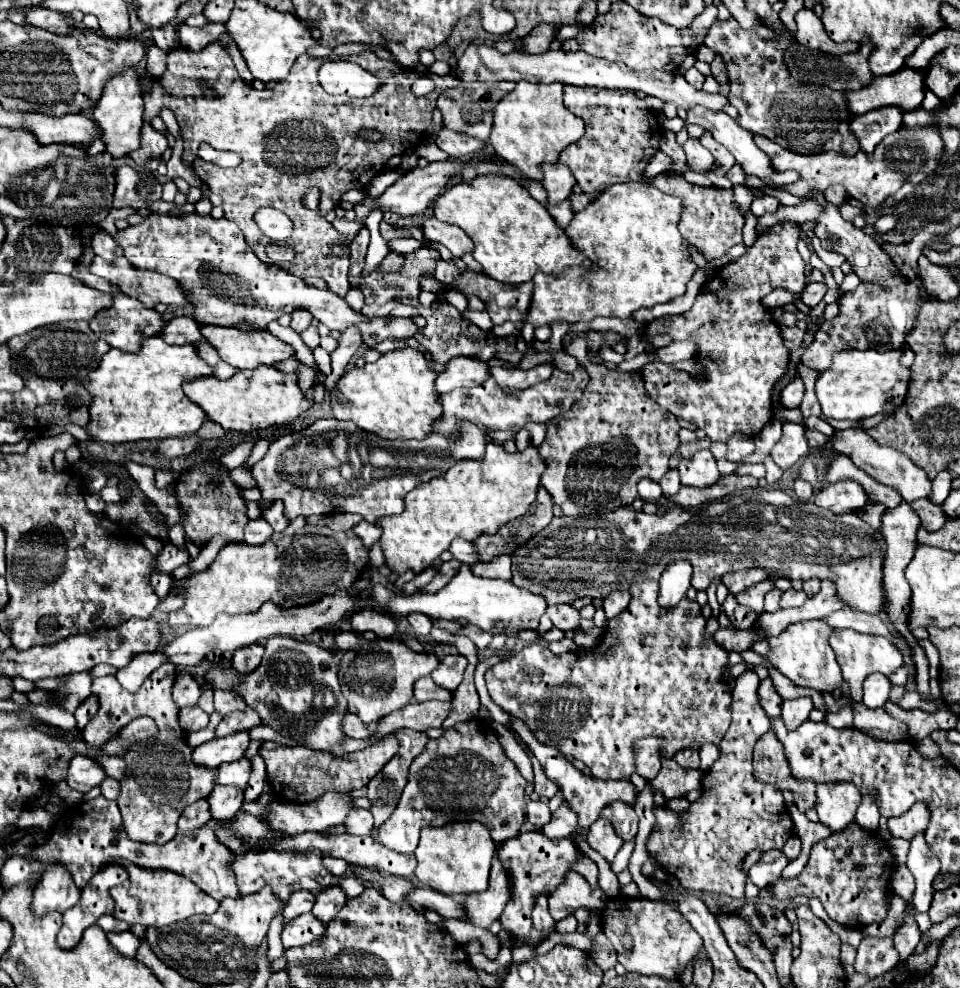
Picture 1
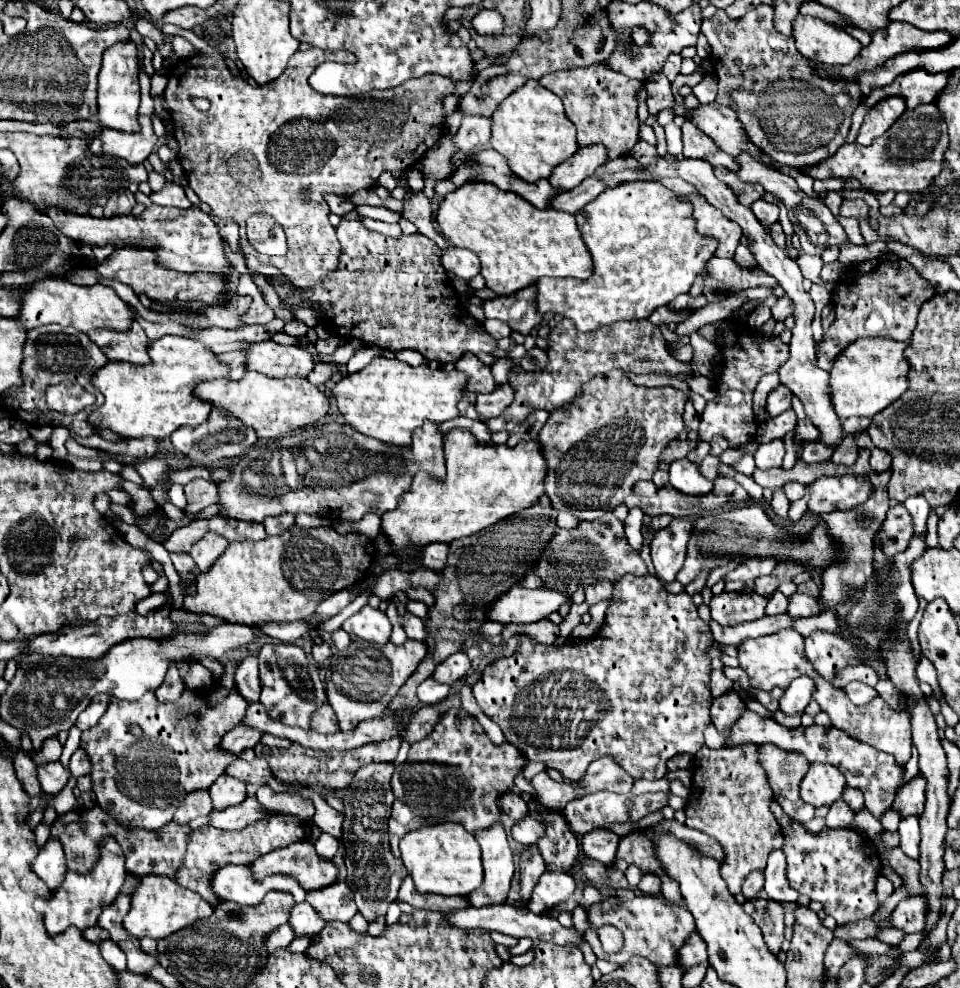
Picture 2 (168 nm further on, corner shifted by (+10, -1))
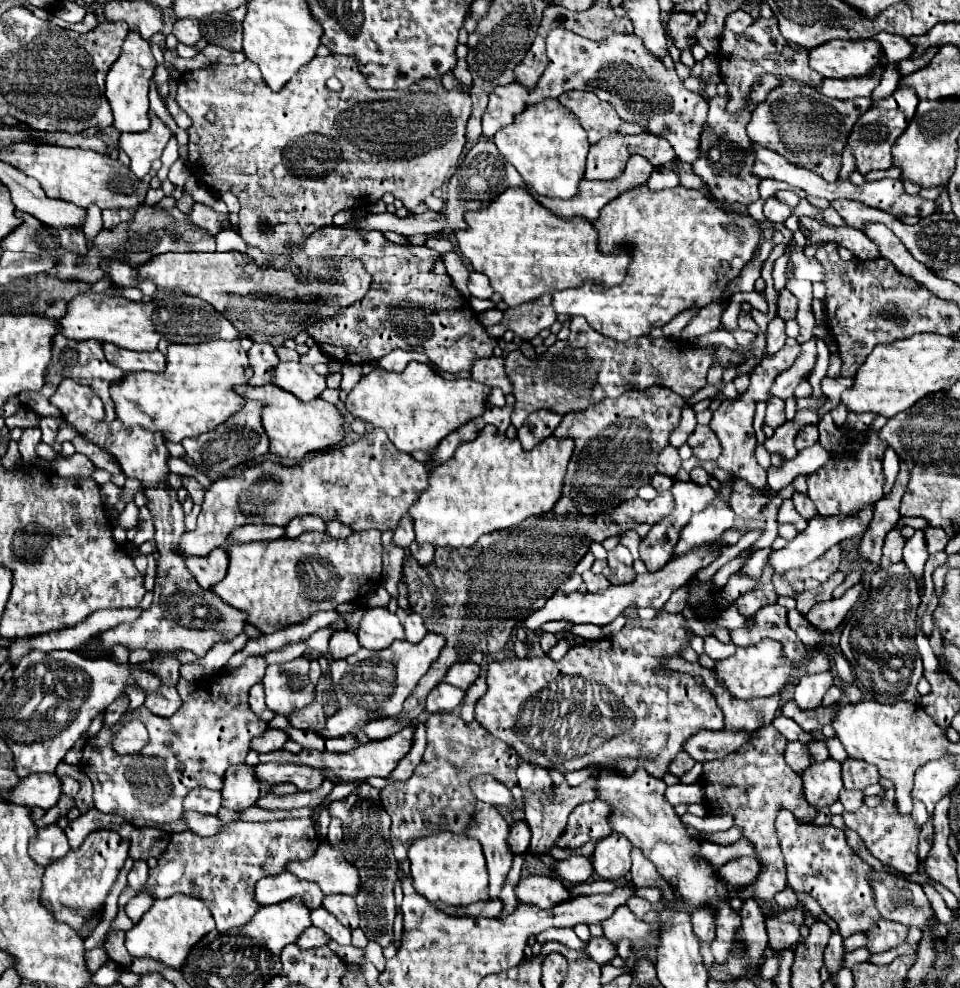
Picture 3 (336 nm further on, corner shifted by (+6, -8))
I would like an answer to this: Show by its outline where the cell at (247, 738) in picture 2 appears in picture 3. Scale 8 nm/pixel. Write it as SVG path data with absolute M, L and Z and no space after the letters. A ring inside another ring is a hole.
M266 729L262 735L258 735L258 737L254 737L250 741L250 749L254 749L256 753L268 753L268 751L282 749L284 741L286 741L284 731L280 731L280 729Z

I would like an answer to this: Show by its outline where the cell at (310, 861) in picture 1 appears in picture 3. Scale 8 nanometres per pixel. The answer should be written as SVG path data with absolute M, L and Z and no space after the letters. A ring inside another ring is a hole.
M320 845L306 861L290 861L286 871L300 879L318 883L324 895L356 895L358 891L358 871L344 859L342 851L332 845Z

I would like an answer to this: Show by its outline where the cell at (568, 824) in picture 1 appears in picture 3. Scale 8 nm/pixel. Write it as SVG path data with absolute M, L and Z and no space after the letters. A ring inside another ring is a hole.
M518 821L516 825L512 825L510 829L510 849L520 855L520 853L526 853L528 851L528 845L530 845L530 825L526 821Z

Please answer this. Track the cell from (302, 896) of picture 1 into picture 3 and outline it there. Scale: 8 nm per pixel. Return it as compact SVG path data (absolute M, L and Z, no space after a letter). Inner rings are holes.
M308 927L300 939L296 939L296 945L302 949L310 949L310 947L318 947L318 945L326 945L330 941L328 935L324 935L320 929L316 927Z

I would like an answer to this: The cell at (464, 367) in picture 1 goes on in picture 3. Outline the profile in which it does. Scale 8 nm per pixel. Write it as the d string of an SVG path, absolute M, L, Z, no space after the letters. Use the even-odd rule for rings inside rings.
M488 357L488 359L476 359L472 365L472 379L478 383L484 383L488 387L500 387L504 395L512 391L510 381L504 373L504 359L502 357Z

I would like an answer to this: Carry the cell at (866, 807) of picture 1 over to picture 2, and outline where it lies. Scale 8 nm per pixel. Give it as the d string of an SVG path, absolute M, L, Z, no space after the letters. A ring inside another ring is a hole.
M846 786L846 792L842 792L842 800L844 800L854 812L858 812L858 810L864 806L864 796L862 796L862 792L858 792L856 788L848 788L848 786Z

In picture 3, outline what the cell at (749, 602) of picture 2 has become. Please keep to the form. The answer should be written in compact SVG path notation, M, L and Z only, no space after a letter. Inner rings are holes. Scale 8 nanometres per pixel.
M778 603L766 605L752 617L746 617L746 623L742 627L730 629L730 637L736 645L752 645L754 641L762 641L764 637L778 639L782 641L784 651L786 655L790 655L792 661L802 661L806 657L806 647L788 627L786 609Z

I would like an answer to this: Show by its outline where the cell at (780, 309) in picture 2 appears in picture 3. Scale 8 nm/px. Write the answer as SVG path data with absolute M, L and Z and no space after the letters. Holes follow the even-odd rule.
M776 315L770 321L768 331L766 331L766 341L768 341L766 351L768 351L768 355L774 353L774 351L780 351L784 347L784 341L786 341L786 331L784 329L786 329L786 321L780 315Z

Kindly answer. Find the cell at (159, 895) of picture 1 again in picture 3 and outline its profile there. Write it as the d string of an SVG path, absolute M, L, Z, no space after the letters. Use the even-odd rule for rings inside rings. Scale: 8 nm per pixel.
M172 895L168 899L156 899L142 915L142 919L130 931L126 931L126 949L134 957L148 955L164 965L178 969L182 967L182 959L186 959L186 951L190 951L190 947L212 929L214 917L198 897Z

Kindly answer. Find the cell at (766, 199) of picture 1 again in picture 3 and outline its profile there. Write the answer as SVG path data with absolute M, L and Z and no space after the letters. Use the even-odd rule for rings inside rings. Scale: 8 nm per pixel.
M772 195L770 199L764 201L764 215L772 223L784 223L792 215L792 211L784 203L780 203L776 195Z

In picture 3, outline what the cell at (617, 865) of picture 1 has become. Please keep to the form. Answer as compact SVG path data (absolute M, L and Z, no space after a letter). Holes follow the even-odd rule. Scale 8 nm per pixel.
M738 857L730 859L720 867L720 875L730 885L742 885L742 883L754 883L754 875L758 875L758 861L754 857Z

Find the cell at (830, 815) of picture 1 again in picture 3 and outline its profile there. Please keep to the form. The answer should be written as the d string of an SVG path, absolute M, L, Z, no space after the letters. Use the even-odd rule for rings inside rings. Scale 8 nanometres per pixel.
M832 757L806 769L802 773L802 779L804 779L806 801L816 809L822 809L822 807L836 803L838 793L844 787L840 763L834 761Z

